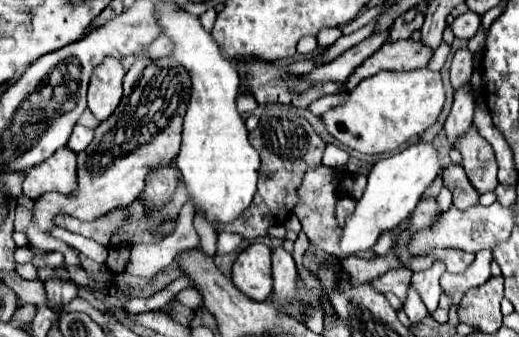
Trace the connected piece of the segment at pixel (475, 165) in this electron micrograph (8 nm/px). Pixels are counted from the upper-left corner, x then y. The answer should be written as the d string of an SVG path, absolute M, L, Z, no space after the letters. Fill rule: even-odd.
M471 125L465 135L455 143L455 149L463 155L463 169L479 193L493 191L497 187L497 161L493 147Z

